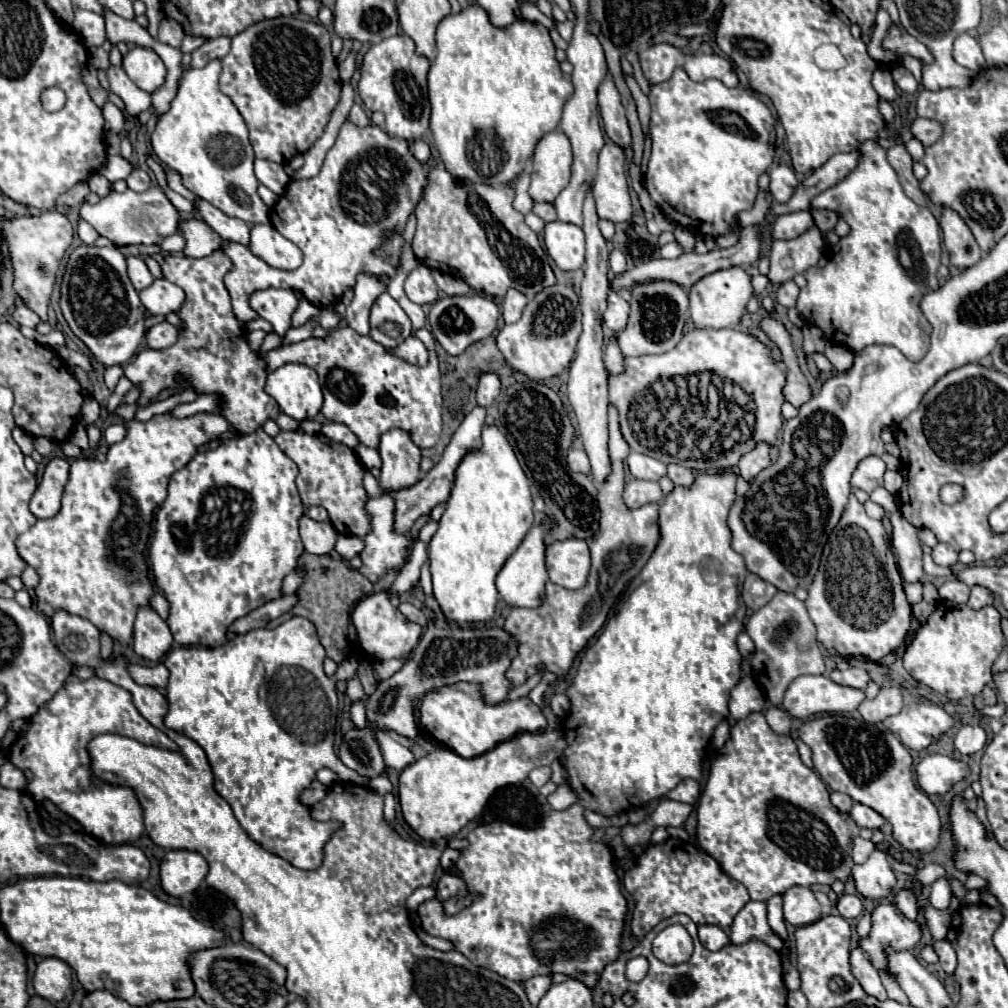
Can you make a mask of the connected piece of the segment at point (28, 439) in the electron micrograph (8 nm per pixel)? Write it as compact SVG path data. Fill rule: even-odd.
M13 429L13 437L15 437L15 441L17 441L17 445L21 447L21 451L25 453L25 455L31 455L33 453L33 437L31 435L27 435L27 433L23 433L23 429Z

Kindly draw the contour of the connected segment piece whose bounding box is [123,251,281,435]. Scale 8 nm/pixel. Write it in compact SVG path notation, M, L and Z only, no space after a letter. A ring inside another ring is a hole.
M213 251L207 257L193 259L185 255L169 255L163 263L163 277L179 285L187 299L179 309L179 317L185 323L185 329L179 329L179 341L161 351L145 349L135 359L131 359L123 371L133 383L141 385L139 405L149 405L149 399L159 395L163 389L173 385L185 385L197 393L219 393L223 399L221 415L235 425L239 435L257 431L267 419L277 419L281 413L277 401L265 393L265 359L259 359L247 343L243 323L231 311L229 293L223 285L225 273L233 267L229 257L223 251ZM177 377L187 377L185 383Z

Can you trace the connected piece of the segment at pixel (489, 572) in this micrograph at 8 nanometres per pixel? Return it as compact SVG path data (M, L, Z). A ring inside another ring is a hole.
M497 427L483 429L483 447L467 453L457 467L455 487L447 501L447 509L439 519L439 529L429 543L429 571L433 577L433 595L443 615L455 623L481 623L495 615L499 593L495 577L505 561L515 553L527 531L533 527L533 499L529 481L503 433Z

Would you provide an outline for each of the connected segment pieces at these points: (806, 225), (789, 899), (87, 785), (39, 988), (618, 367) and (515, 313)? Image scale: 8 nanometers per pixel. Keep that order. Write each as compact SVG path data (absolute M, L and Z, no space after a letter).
M797 211L789 215L781 215L775 219L771 233L773 239L795 239L813 227L811 211Z
M791 887L785 893L783 913L785 913L785 921L795 927L809 925L821 917L820 905L809 887Z
M69 675L55 697L29 717L27 731L11 745L9 761L19 769L33 771L33 781L27 785L27 791L35 799L53 801L63 813L79 821L95 839L107 845L123 845L141 837L145 829L143 807L131 787L111 785L93 775L87 745L101 733L139 739L143 745L155 745L169 751L179 749L163 731L153 727L137 711L127 689L101 677L81 681L77 675Z
M55 957L43 959L37 965L35 977L33 977L33 987L37 991L37 995L41 995L43 999L57 1003L65 997L65 991L71 985L71 967Z
M611 341L605 349L605 369L609 375L623 373L623 353L621 353L617 341Z
M509 289L505 295L505 301L503 301L503 309L501 309L505 323L515 323L521 317L527 301L529 301L529 297L525 293L519 293L517 289Z

